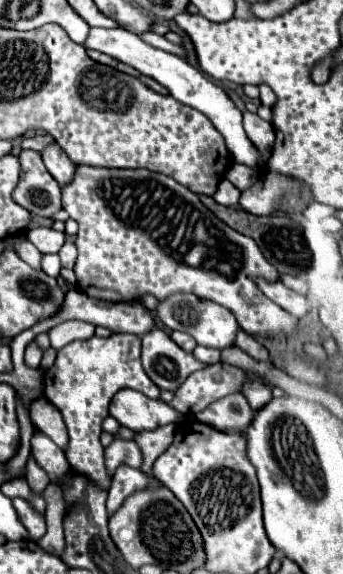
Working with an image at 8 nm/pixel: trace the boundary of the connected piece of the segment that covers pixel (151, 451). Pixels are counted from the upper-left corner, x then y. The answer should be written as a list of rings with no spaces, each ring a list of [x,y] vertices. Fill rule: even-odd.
[[[164,425],[154,431],[136,433],[134,441],[144,449],[144,459],[146,459],[146,465],[142,465],[142,471],[148,471],[148,475],[152,475],[150,467],[152,467],[154,459],[172,443],[174,429],[176,429],[176,425]]]

